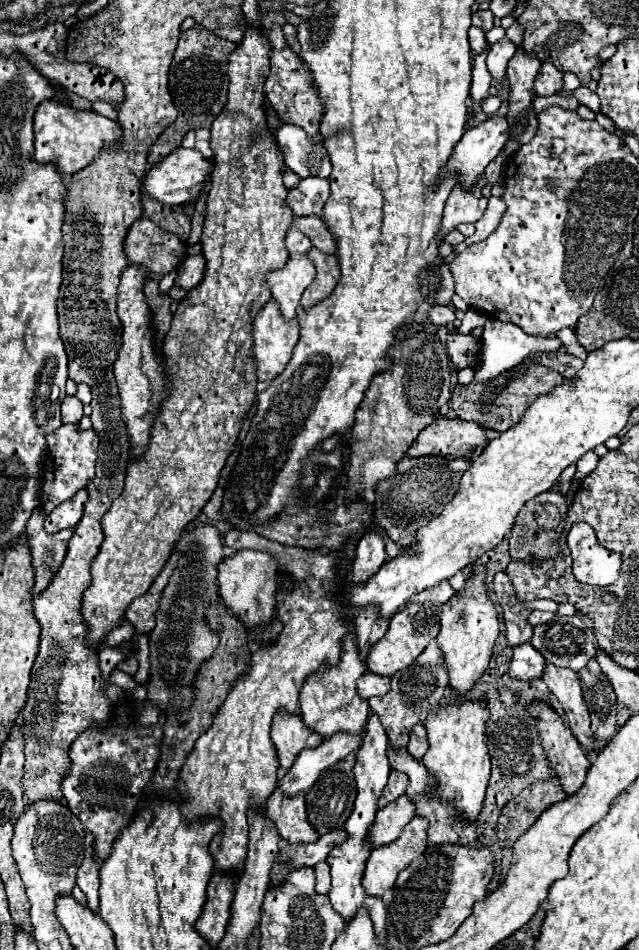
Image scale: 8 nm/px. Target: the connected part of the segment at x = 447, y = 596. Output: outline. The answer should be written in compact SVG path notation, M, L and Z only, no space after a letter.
M443 580L441 584L437 584L435 588L427 588L425 592L417 594L417 600L411 600L411 602L435 602L435 604L445 604L447 600L451 600L457 592L451 588L449 580Z

